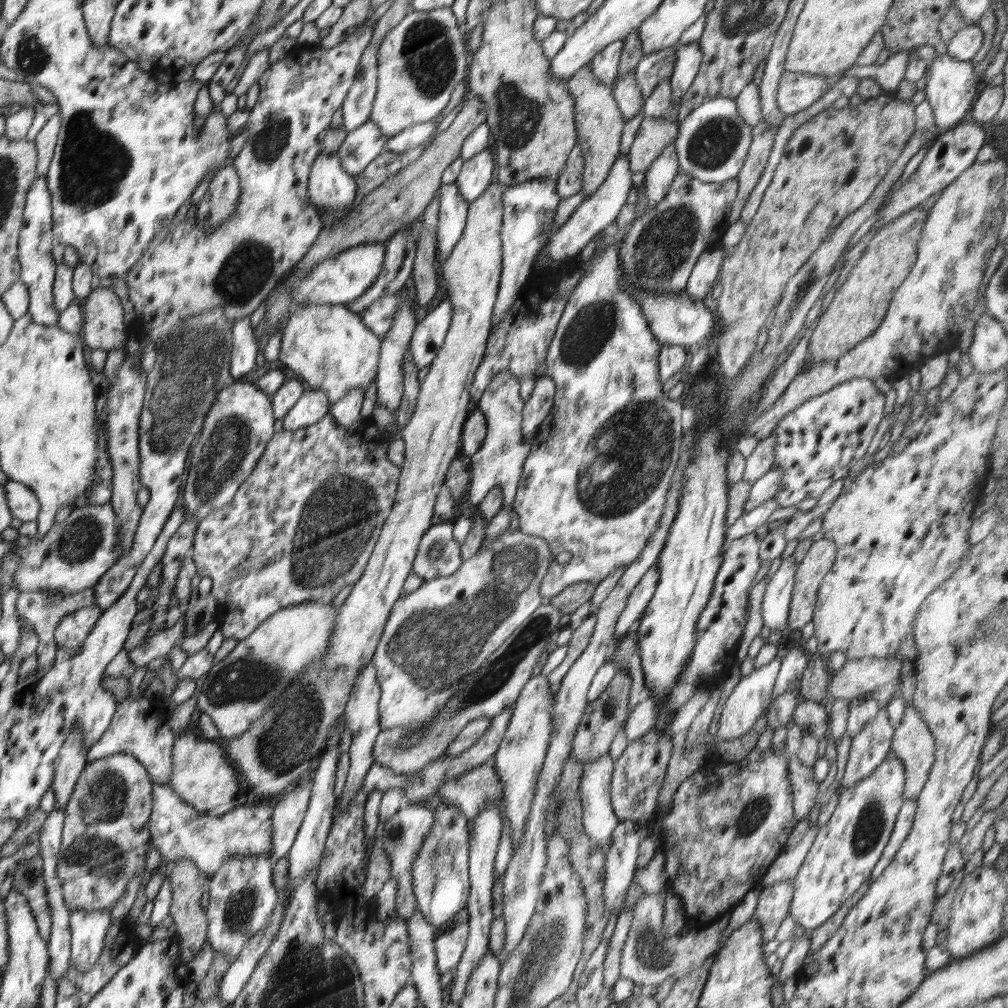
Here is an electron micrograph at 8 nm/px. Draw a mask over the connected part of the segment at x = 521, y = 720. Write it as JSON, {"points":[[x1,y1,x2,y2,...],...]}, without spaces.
{"points":[[567,646,557,647,548,655,547,662,540,674,530,677,530,680,521,688,520,694,513,704,512,718,510,718,508,730,504,732,504,738,502,738,498,750,491,760,502,783,506,814,513,840,513,854,517,849,520,837,523,835,525,822,536,790,538,775,549,745,553,704,548,675,562,664,567,654]]}

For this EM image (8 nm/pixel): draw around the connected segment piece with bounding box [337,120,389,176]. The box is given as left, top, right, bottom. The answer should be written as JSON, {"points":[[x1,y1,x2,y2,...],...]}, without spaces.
{"points":[[370,120,346,134,337,151,344,172,352,176,360,175,368,164,382,154,382,148,388,140,377,124]]}

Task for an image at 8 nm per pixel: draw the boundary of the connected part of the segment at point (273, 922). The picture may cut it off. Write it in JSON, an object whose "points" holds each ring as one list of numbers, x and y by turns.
{"points":[[287,882,285,889,277,893,277,903,269,917,268,924,251,938,251,941,240,951,239,957,230,964,225,972,219,986,221,1003,225,1004,225,1006,233,1004,254,972,258,961,262,958,264,952,267,951,268,946,274,942,282,922,282,915,290,889,291,886]]}

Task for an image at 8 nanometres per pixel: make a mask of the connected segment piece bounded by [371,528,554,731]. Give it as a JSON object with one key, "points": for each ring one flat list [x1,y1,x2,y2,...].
{"points":[[508,528,485,550,463,560,456,572,424,581,418,590,394,603,371,661,381,690,378,705,381,731,405,726,428,729,449,699,464,688,467,678,472,678,482,663,540,608,540,585,553,560,554,554,543,538]]}

